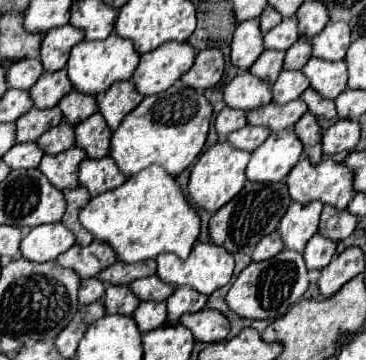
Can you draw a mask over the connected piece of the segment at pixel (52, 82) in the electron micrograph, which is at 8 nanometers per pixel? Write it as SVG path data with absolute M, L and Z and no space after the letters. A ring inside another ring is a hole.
M66 69L56 73L42 73L42 77L32 85L30 97L38 109L50 109L60 103L60 99L72 89Z

